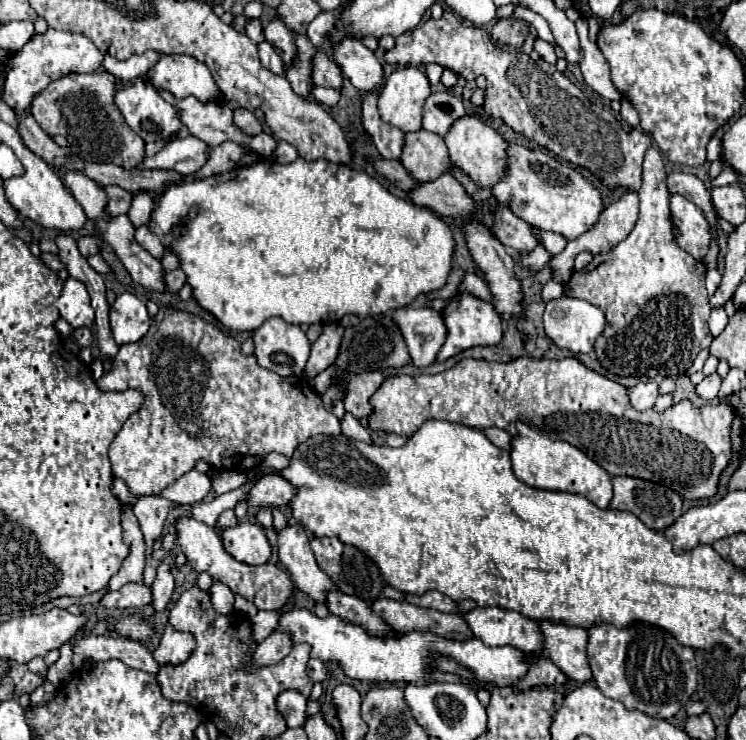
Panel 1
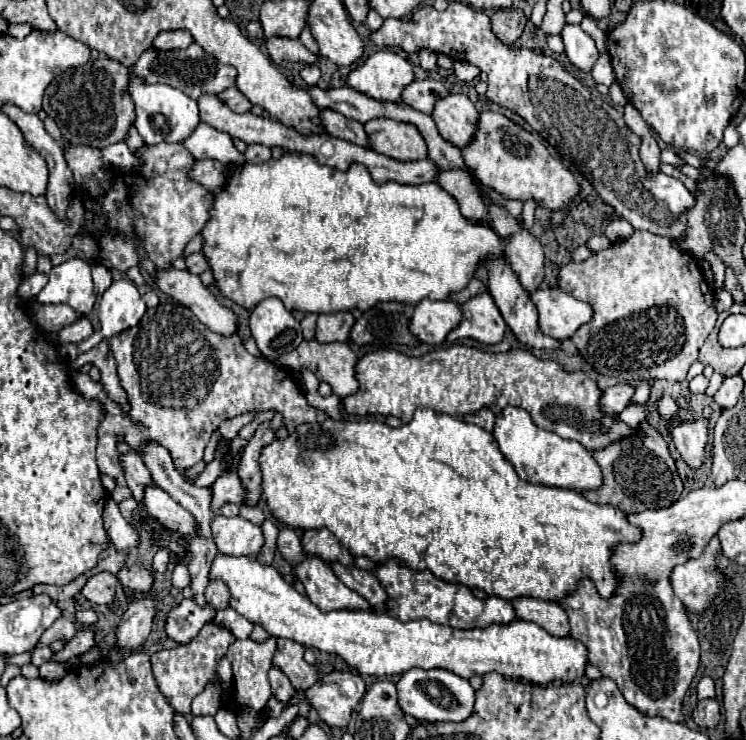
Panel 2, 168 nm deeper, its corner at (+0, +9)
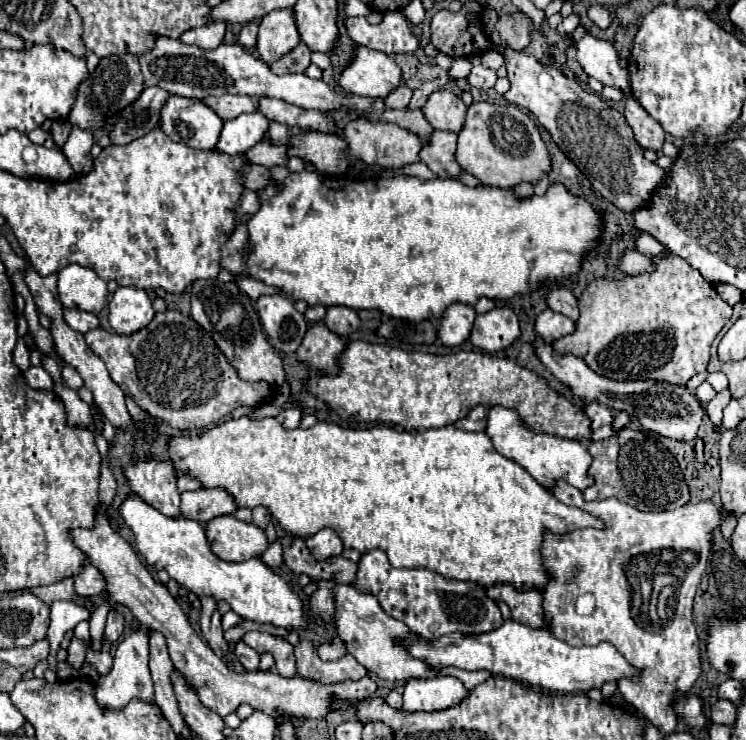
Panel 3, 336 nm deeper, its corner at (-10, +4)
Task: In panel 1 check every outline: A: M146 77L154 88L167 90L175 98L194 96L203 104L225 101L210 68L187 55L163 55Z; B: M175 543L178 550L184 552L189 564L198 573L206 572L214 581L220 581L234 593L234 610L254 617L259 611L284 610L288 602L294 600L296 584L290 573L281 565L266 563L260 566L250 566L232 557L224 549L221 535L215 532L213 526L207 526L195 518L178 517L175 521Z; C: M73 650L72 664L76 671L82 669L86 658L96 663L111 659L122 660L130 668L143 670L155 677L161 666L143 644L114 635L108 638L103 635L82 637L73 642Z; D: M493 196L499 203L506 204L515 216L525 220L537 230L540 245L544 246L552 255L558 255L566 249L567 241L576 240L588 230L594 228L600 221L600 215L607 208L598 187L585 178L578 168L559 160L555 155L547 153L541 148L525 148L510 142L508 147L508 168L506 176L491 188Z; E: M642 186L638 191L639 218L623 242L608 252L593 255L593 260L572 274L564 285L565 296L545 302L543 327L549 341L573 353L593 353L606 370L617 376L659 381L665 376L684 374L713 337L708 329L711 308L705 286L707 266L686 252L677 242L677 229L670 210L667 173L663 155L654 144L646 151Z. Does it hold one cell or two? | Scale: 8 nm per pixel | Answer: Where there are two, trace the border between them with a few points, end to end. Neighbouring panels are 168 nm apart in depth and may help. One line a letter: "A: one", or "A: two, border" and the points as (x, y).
A: one
B: two, border (234, 594), (239, 593), (251, 601), (258, 611)
C: one
D: two, border (537, 230), (555, 231), (567, 240)
E: two, border (565, 296), (585, 299), (605, 315), (605, 326), (594, 341), (594, 351)

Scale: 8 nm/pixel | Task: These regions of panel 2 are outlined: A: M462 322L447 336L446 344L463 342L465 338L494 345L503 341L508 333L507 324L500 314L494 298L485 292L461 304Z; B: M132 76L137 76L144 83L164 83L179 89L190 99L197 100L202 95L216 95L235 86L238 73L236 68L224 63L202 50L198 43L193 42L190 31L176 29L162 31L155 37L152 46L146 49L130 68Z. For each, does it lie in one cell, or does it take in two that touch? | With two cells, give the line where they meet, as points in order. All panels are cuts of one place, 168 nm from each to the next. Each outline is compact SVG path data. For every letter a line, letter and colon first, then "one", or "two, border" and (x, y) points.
A: one
B: two, border (192, 42), (184, 48), (172, 48), (169, 50), (150, 46)

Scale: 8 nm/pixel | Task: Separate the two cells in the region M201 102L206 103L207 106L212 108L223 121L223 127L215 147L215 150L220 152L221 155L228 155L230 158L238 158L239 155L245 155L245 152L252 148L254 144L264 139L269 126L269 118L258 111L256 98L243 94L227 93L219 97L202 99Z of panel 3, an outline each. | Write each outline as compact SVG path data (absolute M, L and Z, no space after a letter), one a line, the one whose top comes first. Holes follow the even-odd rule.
M223 94L219 97L202 99L212 108L222 121L237 118L240 114L248 114L258 111L257 99L243 94Z
M257 111L223 121L215 150L230 158L245 155L248 149L264 139L269 126L268 120L262 112Z

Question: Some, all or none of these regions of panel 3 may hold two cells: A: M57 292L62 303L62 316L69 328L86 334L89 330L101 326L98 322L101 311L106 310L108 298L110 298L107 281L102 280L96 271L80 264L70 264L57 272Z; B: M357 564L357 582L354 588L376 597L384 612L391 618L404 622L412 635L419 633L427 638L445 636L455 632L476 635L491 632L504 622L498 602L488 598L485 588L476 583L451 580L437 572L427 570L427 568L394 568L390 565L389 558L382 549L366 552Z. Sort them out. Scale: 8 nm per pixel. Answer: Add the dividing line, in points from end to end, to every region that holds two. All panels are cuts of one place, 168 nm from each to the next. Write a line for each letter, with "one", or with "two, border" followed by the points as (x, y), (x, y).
A: two, border (63, 307), (77, 307), (96, 313), (99, 316)
B: one

